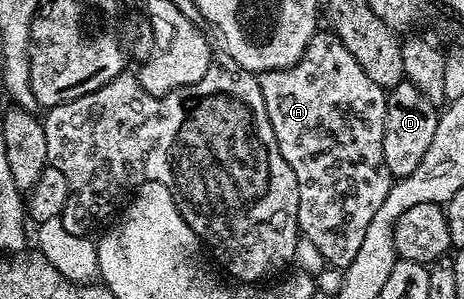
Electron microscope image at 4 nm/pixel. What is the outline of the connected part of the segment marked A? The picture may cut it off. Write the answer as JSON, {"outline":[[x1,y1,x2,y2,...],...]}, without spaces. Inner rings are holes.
{"outline":[[326,29,314,34,298,63,261,72,258,84,268,109,268,121,272,121,272,133,276,133,276,145,280,145,284,161,292,165,292,173,296,173,301,238,312,241,312,245,324,253,331,268,344,269,356,261,356,253,364,241,364,229,368,229,368,221,372,221,384,197,388,197,392,182,384,165,387,92,369,79,356,57,344,49,337,35]]}

